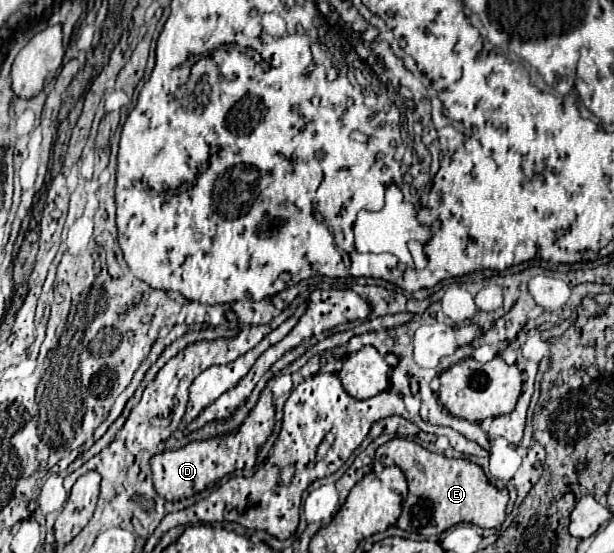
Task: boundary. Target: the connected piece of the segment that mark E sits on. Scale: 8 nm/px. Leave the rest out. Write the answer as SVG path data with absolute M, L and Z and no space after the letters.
M392 439L376 451L376 461L382 465L398 465L408 479L408 497L402 505L398 527L416 535L440 535L458 523L472 523L478 527L498 527L506 519L508 491L496 489L482 467L468 459L450 459L440 453L430 453L408 439Z

